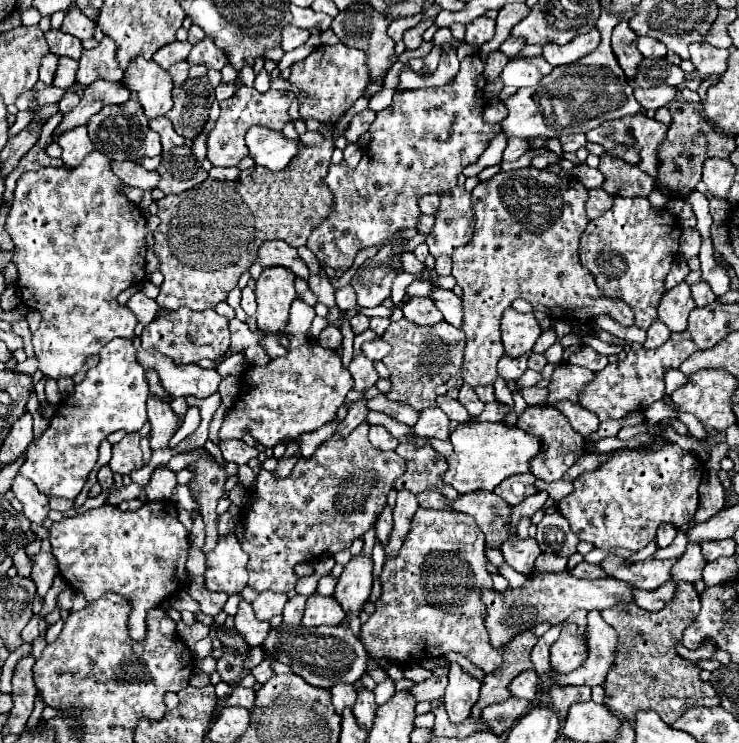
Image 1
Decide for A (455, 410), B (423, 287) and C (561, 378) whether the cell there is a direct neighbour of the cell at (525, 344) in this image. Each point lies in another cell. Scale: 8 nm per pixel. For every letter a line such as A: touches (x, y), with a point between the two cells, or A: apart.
A: apart
B: apart
C: apart

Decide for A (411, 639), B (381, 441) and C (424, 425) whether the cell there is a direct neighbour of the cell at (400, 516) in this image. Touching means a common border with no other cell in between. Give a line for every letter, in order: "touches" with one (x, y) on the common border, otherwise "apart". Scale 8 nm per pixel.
A: touches (405, 535)
B: apart
C: apart

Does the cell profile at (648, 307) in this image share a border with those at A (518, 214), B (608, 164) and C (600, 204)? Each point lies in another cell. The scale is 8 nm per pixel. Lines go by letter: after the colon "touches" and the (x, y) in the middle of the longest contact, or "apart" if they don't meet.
A: touches (595, 281)
B: touches (630, 196)
C: touches (605, 211)

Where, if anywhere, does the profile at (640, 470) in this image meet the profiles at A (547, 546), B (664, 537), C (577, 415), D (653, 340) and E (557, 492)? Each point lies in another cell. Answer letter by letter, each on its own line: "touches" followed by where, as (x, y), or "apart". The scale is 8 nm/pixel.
A: touches (569, 525)
B: touches (662, 522)
C: apart
D: apart
E: touches (568, 493)

